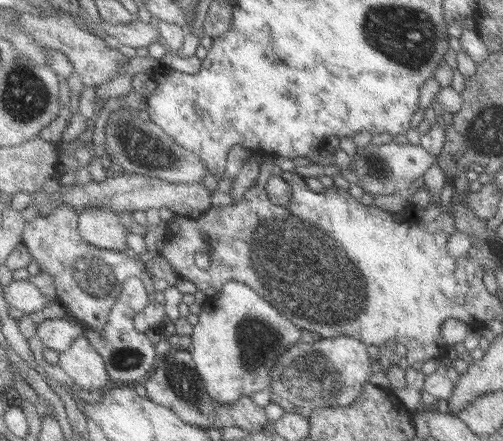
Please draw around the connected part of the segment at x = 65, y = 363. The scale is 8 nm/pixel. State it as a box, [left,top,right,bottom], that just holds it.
[57,335,112,392]

